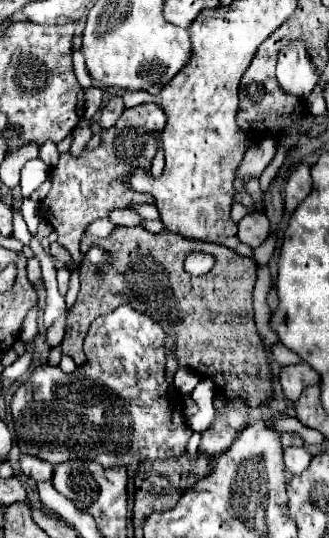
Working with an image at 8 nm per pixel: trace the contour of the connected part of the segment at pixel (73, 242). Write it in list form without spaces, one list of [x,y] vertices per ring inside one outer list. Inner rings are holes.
[[[156,103],[132,107],[120,115],[120,123],[102,131],[102,145],[96,151],[86,151],[80,157],[62,153],[58,165],[50,169],[52,189],[42,201],[40,217],[54,227],[58,233],[58,243],[70,251],[74,265],[82,261],[80,235],[94,219],[106,217],[114,209],[126,209],[132,203],[154,203],[146,197],[146,193],[134,193],[126,179],[134,173],[134,169],[150,169],[160,147],[160,137],[156,137],[156,133],[162,133],[164,123],[166,115]],[[126,133],[132,133],[134,139],[116,139]]]

